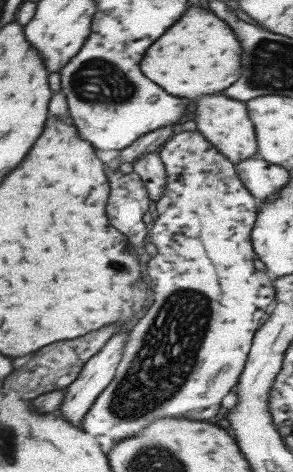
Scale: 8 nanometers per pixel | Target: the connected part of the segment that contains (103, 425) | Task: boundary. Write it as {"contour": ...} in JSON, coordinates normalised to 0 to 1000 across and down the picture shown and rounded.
{"contour":[[[601,278],[587,290],[567,290],[560,311],[539,324],[546,341],[560,345],[560,405],[546,409],[539,426],[512,430],[519,434],[519,451],[539,451],[532,464],[519,468],[519,481],[505,489],[505,506],[532,519],[532,540],[519,549],[491,549],[491,578],[498,591],[519,608],[519,646],[512,655],[491,663],[491,672],[478,672],[464,680],[464,693],[437,697],[430,710],[430,727],[416,735],[416,761],[396,778],[389,803],[375,807],[375,816],[328,841],[328,850],[314,854],[314,867],[300,867],[300,875],[287,879],[287,892],[273,900],[280,913],[294,913],[307,926],[321,926],[321,934],[341,943],[348,960],[369,964],[369,956],[382,951],[382,943],[437,930],[437,926],[464,926],[471,917],[485,917],[491,909],[505,909],[505,900],[519,900],[519,892],[560,892],[560,883],[580,888],[635,888],[635,892],[724,892],[737,888],[758,871],[751,850],[765,837],[778,837],[778,828],[792,824],[792,816],[812,811],[826,782],[840,773],[846,748],[853,748],[853,731],[860,731],[860,714],[881,701],[881,680],[887,672],[915,659],[915,650],[928,650],[935,642],[935,625],[942,612],[922,595],[922,587],[908,578],[887,578],[860,566],[860,502],[853,489],[874,472],[874,456],[887,447],[874,417],[846,413],[846,405],[833,400],[833,392],[812,379],[812,367],[799,358],[799,345],[785,345],[771,333],[758,333],[758,324],[744,324],[689,282],[676,278]]]}

